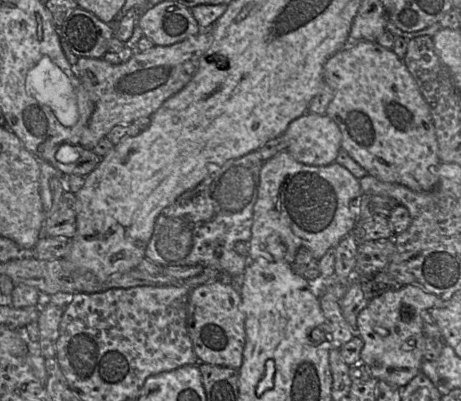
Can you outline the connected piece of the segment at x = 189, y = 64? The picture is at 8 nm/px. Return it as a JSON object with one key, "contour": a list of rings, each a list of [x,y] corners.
{"contour":[[[203,29],[197,35],[171,46],[155,45],[148,51],[135,51],[127,62],[118,65],[103,58],[80,57],[75,72],[94,103],[94,111],[82,133],[80,146],[93,150],[113,127],[131,124],[140,117],[151,117],[167,99],[191,81],[210,45],[210,29]]]}

